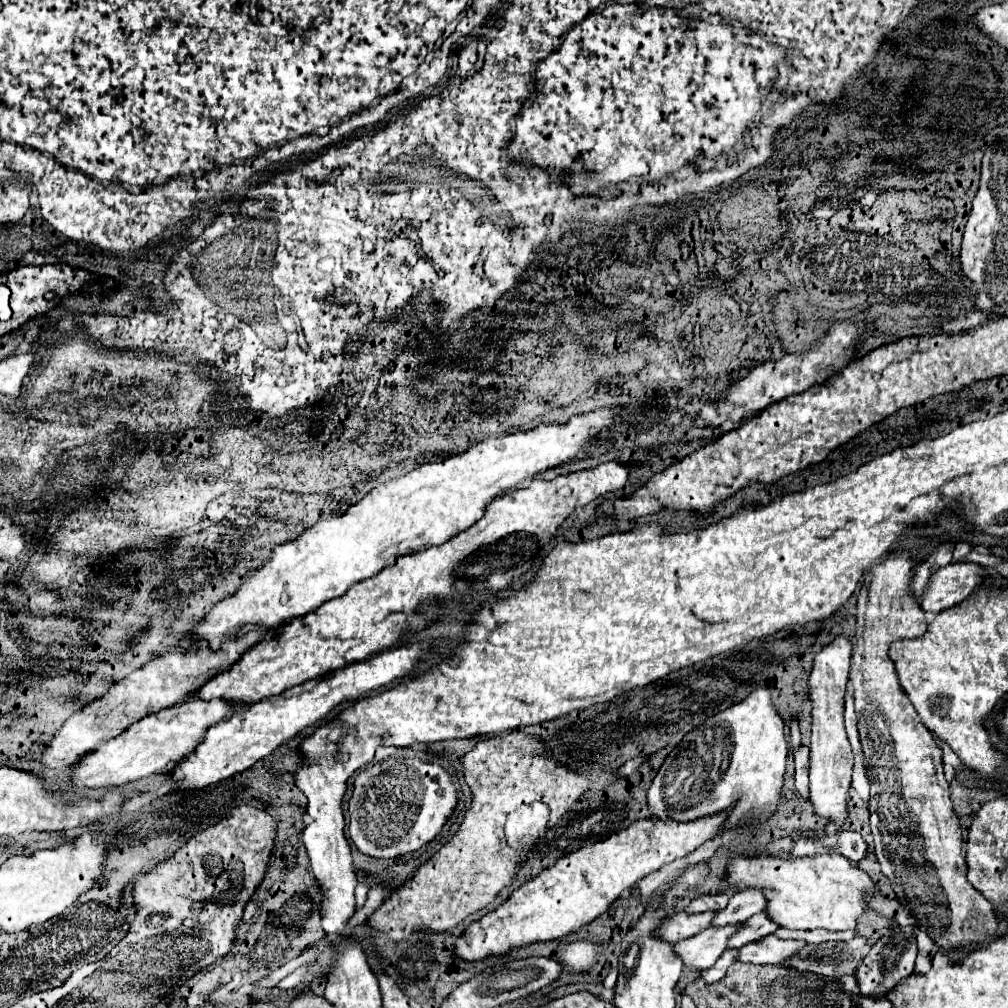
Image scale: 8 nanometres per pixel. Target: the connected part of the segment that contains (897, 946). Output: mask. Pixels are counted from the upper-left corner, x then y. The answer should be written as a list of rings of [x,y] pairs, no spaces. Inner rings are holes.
[[[894,927],[888,935],[880,937],[880,941],[870,949],[870,953],[864,957],[862,965],[856,971],[858,989],[862,997],[886,997],[900,979],[908,979],[914,973],[914,959],[916,959],[916,937],[912,927]]]

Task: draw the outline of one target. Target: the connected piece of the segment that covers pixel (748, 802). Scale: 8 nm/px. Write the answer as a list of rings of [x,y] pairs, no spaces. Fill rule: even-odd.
[[[760,687],[752,691],[744,701],[708,717],[700,727],[684,735],[684,739],[670,751],[648,789],[648,809],[656,819],[672,819],[678,823],[696,821],[706,815],[730,809],[730,815],[722,825],[722,833],[738,829],[740,835],[752,837],[758,831],[758,825],[762,821],[768,821],[778,809],[786,775],[786,759],[788,743],[784,735],[784,721],[778,717],[770,701],[770,691]],[[722,763],[728,763],[724,771]]]

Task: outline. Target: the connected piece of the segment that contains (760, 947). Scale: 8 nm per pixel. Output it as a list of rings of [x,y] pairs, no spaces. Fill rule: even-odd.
[[[766,935],[756,943],[748,943],[740,949],[740,961],[748,963],[784,963],[792,959],[800,949],[804,949],[808,943],[804,941],[782,941],[774,935]]]

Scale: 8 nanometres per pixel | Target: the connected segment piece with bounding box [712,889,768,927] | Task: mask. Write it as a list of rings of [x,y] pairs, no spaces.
[[[760,889],[738,891],[738,893],[732,895],[728,907],[718,911],[712,925],[720,927],[720,925],[728,925],[728,923],[746,921],[748,917],[764,911],[764,905],[768,905],[768,899],[764,897],[764,893],[760,893]]]

